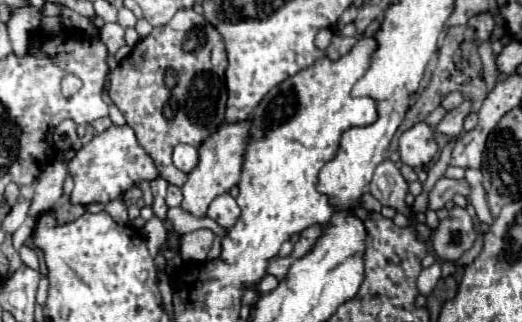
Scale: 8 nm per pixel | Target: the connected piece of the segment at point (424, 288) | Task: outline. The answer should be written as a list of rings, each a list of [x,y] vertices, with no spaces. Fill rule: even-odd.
[[[435,261],[431,267],[423,269],[417,277],[417,289],[421,295],[429,295],[441,277],[441,265]]]

